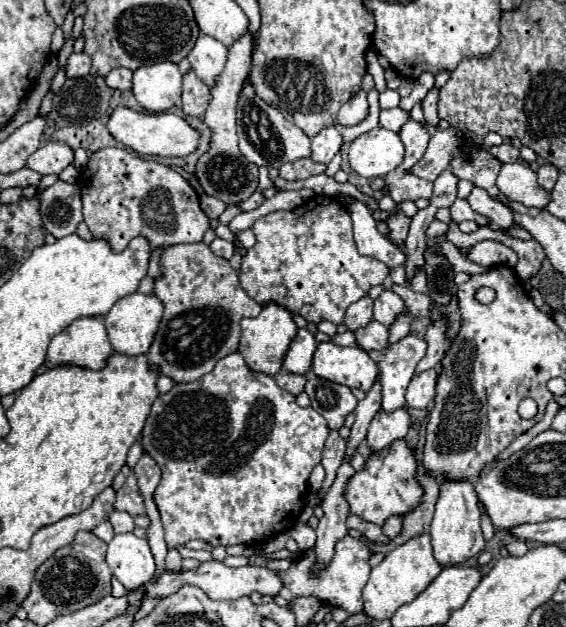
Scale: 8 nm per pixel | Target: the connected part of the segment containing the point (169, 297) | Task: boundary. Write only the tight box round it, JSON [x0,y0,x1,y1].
[146,243,262,383]

